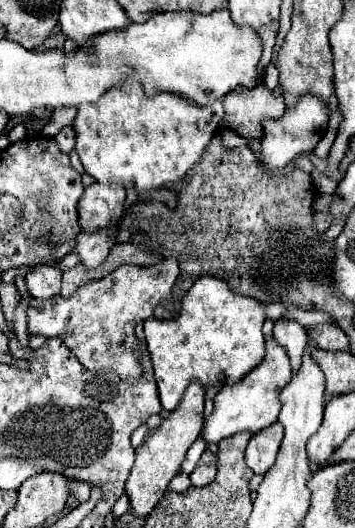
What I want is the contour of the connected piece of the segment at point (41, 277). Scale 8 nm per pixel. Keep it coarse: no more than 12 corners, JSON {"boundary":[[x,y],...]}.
{"boundary":[[41,265],[25,277],[31,297],[55,297],[59,267]]}

